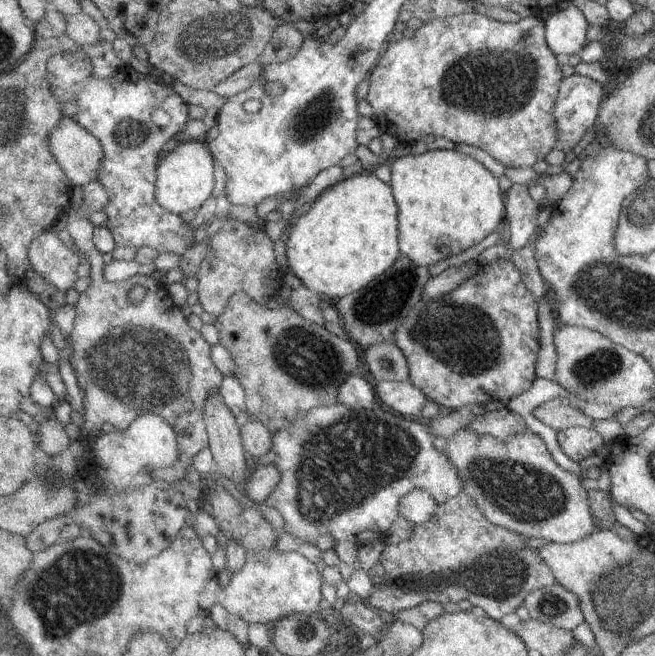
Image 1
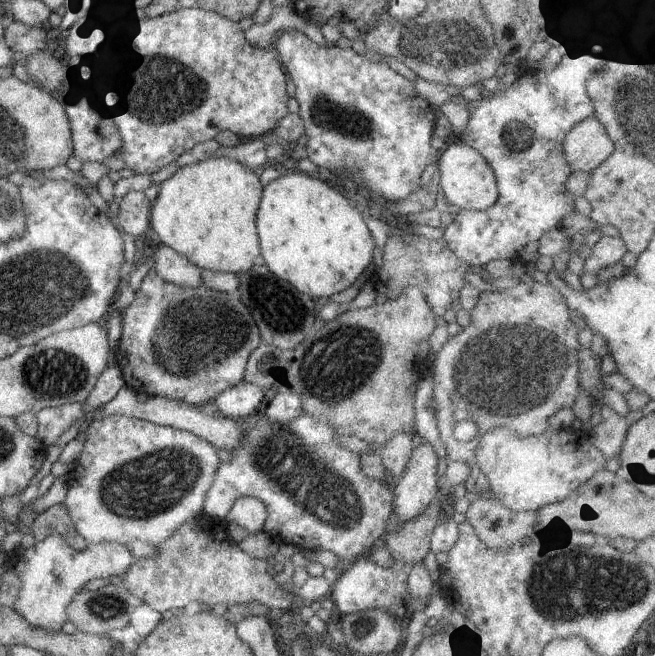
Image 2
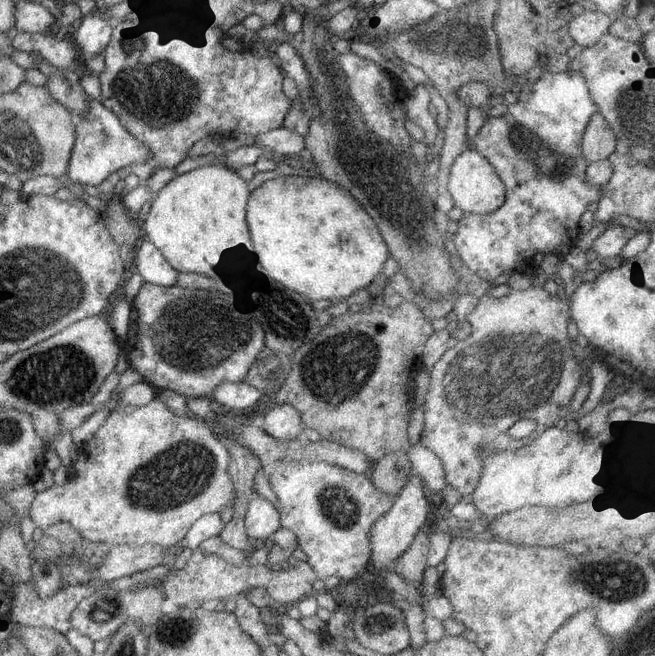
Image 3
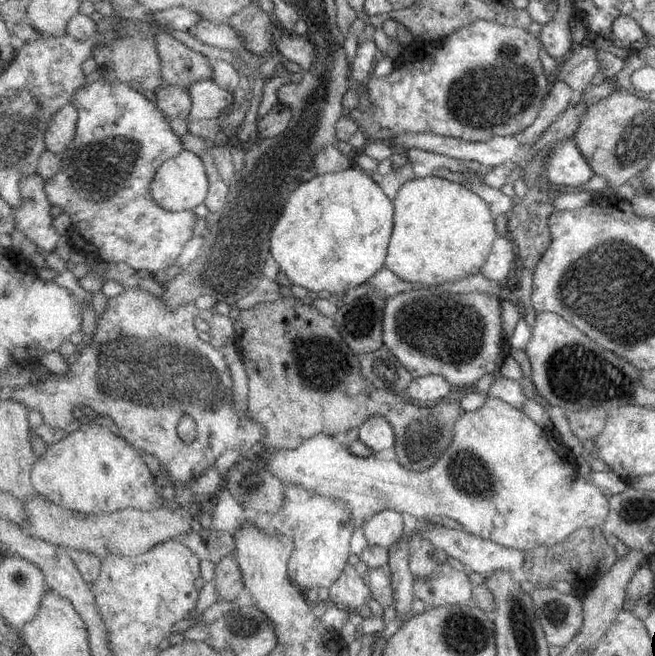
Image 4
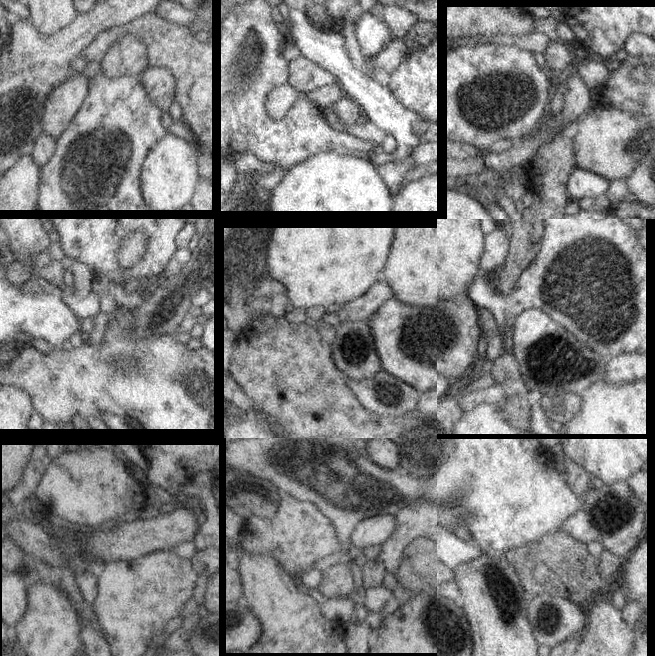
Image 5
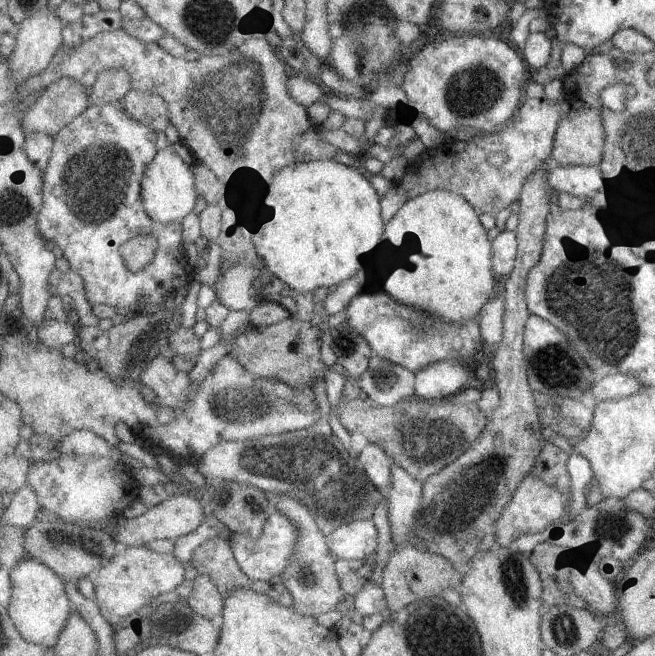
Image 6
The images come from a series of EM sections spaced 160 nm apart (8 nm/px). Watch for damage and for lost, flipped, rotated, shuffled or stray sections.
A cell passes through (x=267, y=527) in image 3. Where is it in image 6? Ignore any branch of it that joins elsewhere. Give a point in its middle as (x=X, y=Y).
(x=357, y=540)

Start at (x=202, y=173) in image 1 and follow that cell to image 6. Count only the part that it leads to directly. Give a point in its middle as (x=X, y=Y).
(x=168, y=193)

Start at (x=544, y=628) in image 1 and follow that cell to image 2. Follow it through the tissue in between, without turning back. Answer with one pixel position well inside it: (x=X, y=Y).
(x=8, y=626)

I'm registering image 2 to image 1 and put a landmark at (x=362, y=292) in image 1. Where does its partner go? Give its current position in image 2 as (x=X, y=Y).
(x=292, y=292)

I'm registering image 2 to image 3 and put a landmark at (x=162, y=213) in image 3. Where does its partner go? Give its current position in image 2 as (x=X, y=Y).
(x=170, y=213)

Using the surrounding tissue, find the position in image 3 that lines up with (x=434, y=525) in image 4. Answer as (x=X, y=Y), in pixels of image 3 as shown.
(x=222, y=524)

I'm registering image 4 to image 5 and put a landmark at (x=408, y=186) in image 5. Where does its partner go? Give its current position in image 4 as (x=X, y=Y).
(x=404, y=198)

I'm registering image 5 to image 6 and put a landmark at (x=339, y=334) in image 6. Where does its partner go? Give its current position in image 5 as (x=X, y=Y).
(x=342, y=350)

